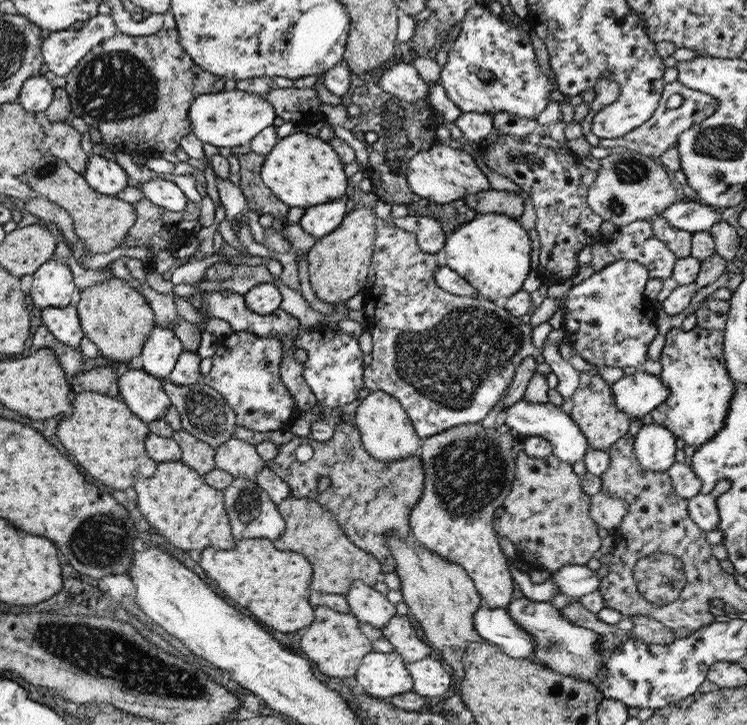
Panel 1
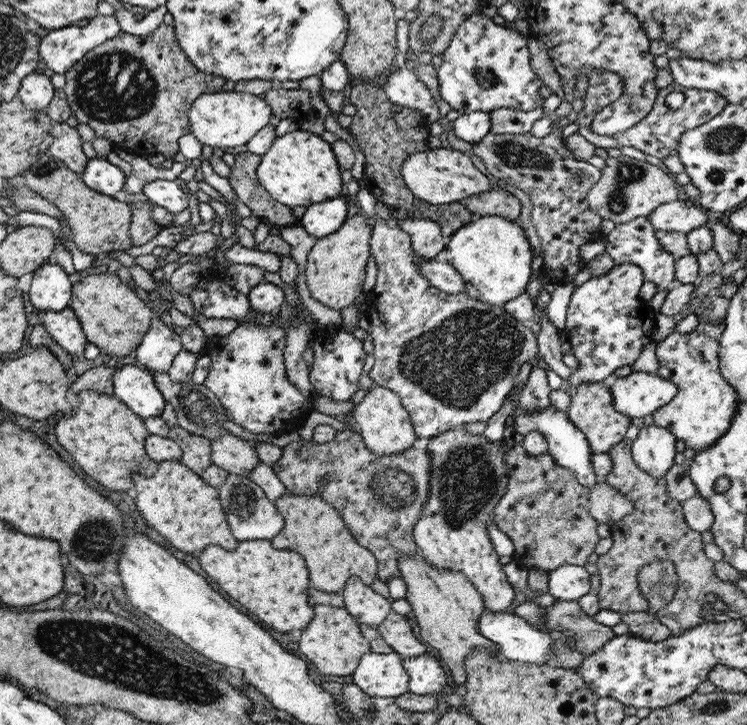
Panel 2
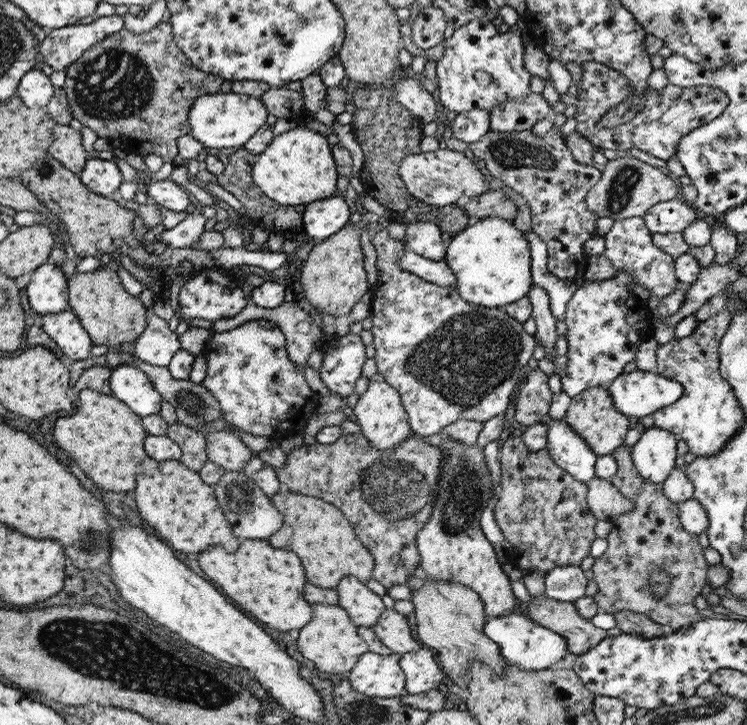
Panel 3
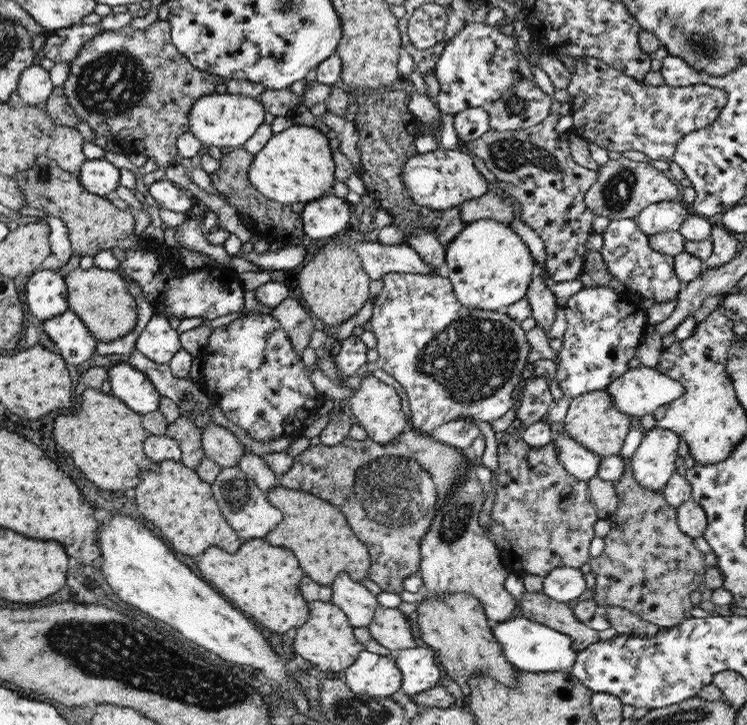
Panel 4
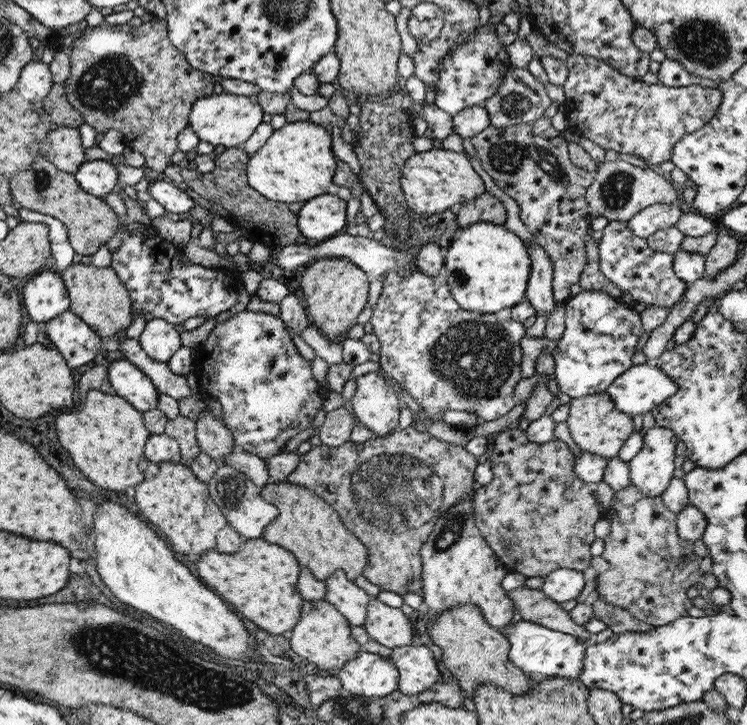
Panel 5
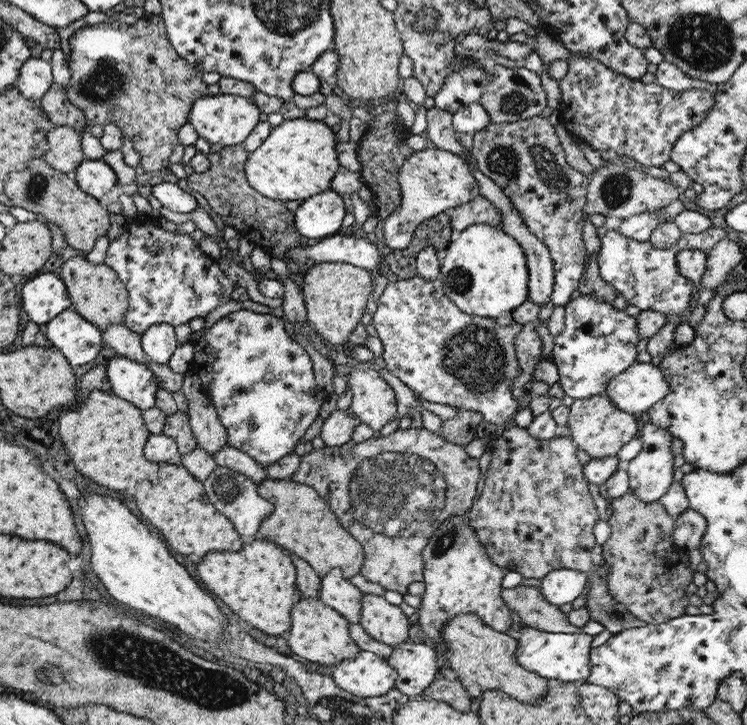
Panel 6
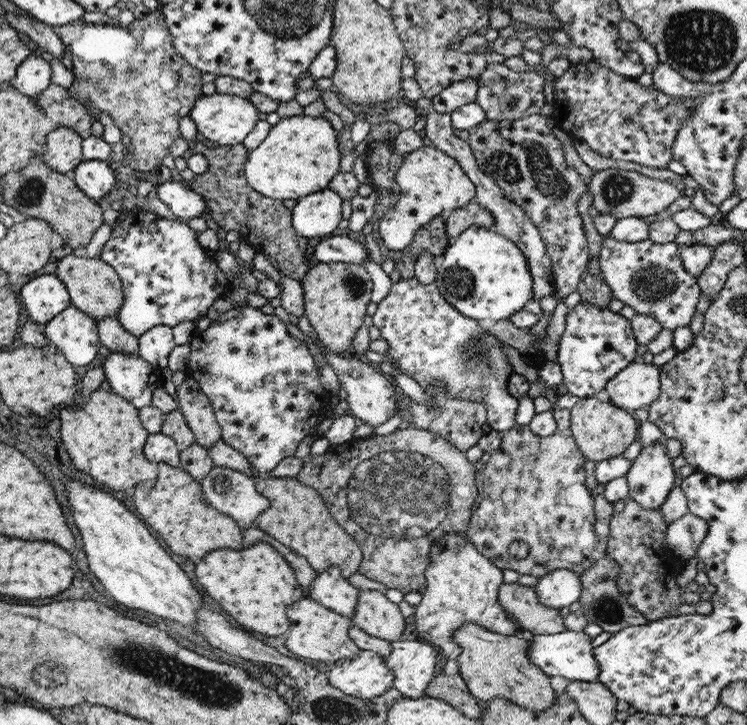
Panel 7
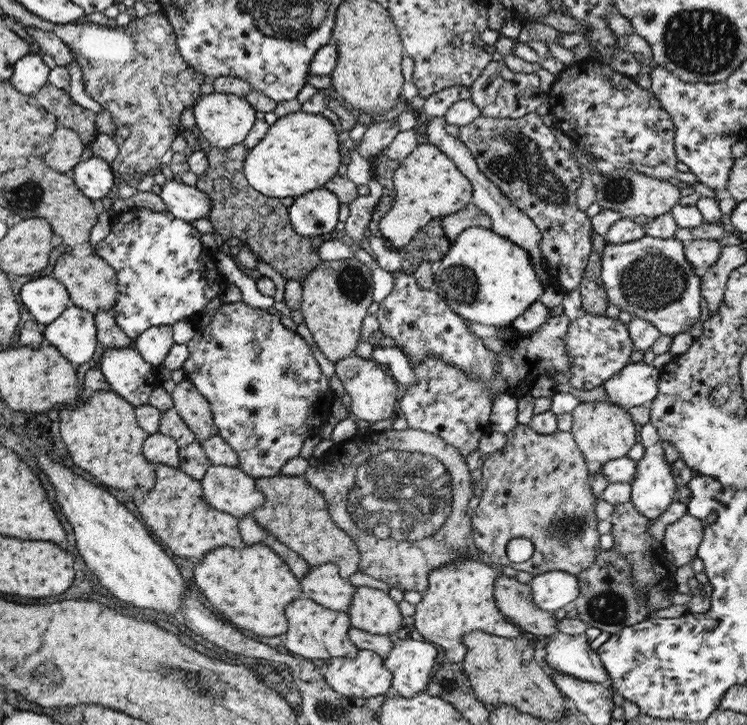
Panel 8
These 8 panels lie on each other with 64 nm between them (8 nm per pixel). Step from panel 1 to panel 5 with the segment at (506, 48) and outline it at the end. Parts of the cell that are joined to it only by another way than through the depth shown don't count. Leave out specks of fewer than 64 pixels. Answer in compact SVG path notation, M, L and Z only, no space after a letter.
M486 27L473 29L465 39L463 44L459 40L442 58L437 75L434 106L451 116L463 111L463 108L482 105L485 99L497 91L504 77L502 72L511 65L506 46L499 42L496 33L487 31Z

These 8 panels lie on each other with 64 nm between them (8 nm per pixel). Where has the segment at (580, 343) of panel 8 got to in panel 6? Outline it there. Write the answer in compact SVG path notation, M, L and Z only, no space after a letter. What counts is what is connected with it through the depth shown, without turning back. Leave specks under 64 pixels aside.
M580 294L577 298L567 301L567 304L564 304L563 330L554 336L551 350L553 363L557 367L557 383L564 394L573 399L605 394L607 383L635 362L635 344L638 339L635 317L627 315L624 309L619 310L601 297L593 295Z

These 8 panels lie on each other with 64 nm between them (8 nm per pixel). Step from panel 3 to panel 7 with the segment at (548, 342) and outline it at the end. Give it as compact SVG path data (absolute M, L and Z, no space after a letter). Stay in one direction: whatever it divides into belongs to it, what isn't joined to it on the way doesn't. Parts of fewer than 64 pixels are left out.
M426 111L425 115L425 127L421 131L423 138L427 138L435 149L441 150L441 152L447 154L449 158L457 160L457 164L461 166L463 173L469 177L469 180L475 187L474 200L486 211L489 211L493 217L493 225L491 225L488 230L513 242L526 258L531 275L533 299L538 300L539 298L543 298L543 296L553 294L555 288L553 285L550 258L546 253L545 245L543 241L541 241L539 233L537 233L537 229L531 224L528 216L516 204L507 200L507 198L504 197L503 191L489 177L478 170L476 161L470 152L469 146L467 146L467 142L453 136L449 122L449 113L435 114L435 112Z

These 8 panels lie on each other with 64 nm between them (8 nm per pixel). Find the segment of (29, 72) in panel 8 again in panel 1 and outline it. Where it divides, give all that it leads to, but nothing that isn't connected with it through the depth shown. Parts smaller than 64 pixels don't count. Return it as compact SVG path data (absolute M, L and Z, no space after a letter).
M34 75L21 85L17 102L27 113L44 112L52 102L53 88L43 76Z

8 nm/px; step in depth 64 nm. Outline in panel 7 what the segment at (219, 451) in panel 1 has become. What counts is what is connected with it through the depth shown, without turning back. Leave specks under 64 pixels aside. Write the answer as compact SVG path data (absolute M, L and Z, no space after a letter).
M186 376L176 387L179 410L186 425L194 434L194 442L206 449L221 438L221 429L217 424L208 398L200 391L196 380Z

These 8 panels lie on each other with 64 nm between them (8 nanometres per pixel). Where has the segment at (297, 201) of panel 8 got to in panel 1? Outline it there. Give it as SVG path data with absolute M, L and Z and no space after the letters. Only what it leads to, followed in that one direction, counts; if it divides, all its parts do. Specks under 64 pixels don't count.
M335 199L304 209L298 226L303 232L317 240L333 232L341 224L344 216L344 199Z

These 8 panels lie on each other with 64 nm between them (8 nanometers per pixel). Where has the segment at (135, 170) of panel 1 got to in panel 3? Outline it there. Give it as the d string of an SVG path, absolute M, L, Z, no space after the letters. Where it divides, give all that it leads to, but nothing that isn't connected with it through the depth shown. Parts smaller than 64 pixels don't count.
M191 203L187 205L184 220L181 220L174 228L164 229L156 242L173 248L194 248L194 244L199 240L199 236L204 232L206 218L203 217L197 208Z

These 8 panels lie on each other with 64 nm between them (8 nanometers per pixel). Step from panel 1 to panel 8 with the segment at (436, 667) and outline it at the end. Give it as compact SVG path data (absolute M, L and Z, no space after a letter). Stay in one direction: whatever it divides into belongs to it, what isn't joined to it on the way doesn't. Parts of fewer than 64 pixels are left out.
M394 638L391 650L383 658L385 668L391 673L390 687L403 698L424 691L430 679L429 672L435 664L435 656L437 650L431 643Z

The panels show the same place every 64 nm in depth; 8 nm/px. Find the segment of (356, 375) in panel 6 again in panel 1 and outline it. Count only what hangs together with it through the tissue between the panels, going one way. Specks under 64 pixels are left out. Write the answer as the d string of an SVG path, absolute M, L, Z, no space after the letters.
M382 390L370 391L361 399L353 414L353 422L360 434L362 447L369 456L377 460L387 462L388 460L401 460L412 456L417 450L419 437L414 431L412 422L407 418L406 412L396 398L385 394Z

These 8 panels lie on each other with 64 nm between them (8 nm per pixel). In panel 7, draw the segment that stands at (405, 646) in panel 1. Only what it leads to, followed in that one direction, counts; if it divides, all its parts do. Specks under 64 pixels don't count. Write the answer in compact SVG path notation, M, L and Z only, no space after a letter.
M359 590L351 624L371 637L388 640L400 639L405 630L404 617L397 605L375 590Z

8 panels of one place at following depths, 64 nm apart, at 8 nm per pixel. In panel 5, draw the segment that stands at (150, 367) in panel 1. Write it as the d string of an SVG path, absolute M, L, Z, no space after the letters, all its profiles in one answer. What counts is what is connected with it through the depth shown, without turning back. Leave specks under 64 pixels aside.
M162 318L148 320L138 337L141 350L153 360L166 363L181 346L181 334Z

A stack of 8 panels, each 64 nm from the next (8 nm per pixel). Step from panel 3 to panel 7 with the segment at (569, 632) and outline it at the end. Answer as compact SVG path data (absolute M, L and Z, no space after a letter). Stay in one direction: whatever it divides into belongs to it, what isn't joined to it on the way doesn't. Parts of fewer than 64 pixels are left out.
M505 584L497 588L497 602L520 624L522 634L556 634L566 632L558 609L537 602L533 587Z

